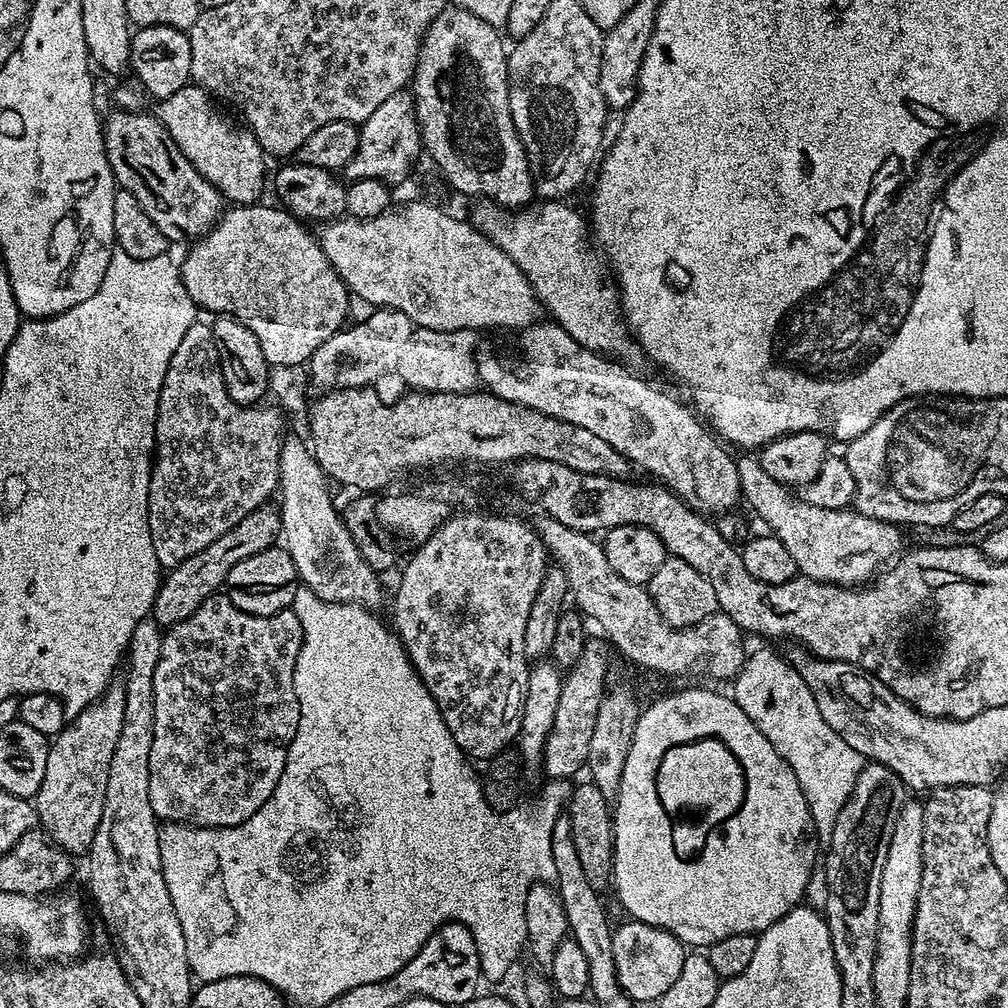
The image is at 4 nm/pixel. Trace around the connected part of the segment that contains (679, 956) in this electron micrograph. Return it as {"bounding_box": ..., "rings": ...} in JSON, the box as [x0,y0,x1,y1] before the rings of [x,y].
{"bounding_box":[612,919,686,1002],"rings":[[[629,919],[627,923],[621,928],[617,927],[612,934],[618,982],[633,1002],[659,1001],[666,994],[666,990],[674,986],[674,978],[678,978],[678,973],[682,971],[686,945],[673,932],[643,924],[640,920]]]}

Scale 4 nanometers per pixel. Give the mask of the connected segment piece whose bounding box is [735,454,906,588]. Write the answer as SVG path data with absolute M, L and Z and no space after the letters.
M740 454L735 461L743 499L746 504L748 500L757 518L768 527L765 529L786 546L799 575L823 584L841 584L843 588L863 586L905 551L904 536L900 533L903 531L897 525L866 518L848 508L826 510L822 506L810 506L810 502L799 499L788 485L774 482L762 470L759 455Z

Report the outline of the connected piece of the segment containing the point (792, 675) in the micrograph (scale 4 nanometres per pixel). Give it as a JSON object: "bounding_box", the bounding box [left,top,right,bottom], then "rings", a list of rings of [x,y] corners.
{"bounding_box":[730,648,866,841],"rings":[[[760,648],[747,653],[742,670],[731,681],[730,695],[743,710],[746,718],[758,726],[758,730],[778,750],[778,754],[794,770],[798,786],[806,798],[812,825],[821,841],[831,841],[832,831],[838,822],[838,814],[850,798],[858,776],[866,763],[847,742],[822,718],[810,686],[802,682],[798,670],[794,670],[783,655]]]}

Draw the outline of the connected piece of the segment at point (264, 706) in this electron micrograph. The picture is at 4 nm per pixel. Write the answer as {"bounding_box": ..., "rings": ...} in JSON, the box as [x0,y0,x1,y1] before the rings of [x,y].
{"bounding_box":[150,594,302,828],"rings":[[[215,594],[204,600],[182,622],[169,627],[162,638],[162,654],[158,654],[158,667],[154,669],[154,742],[150,746],[150,806],[157,821],[169,824],[187,824],[193,828],[233,828],[250,814],[254,814],[274,794],[278,778],[286,766],[286,754],[294,734],[298,734],[300,707],[294,690],[294,670],[302,650],[302,622],[295,612],[285,610],[272,616],[259,616],[238,610],[227,594]]]}

